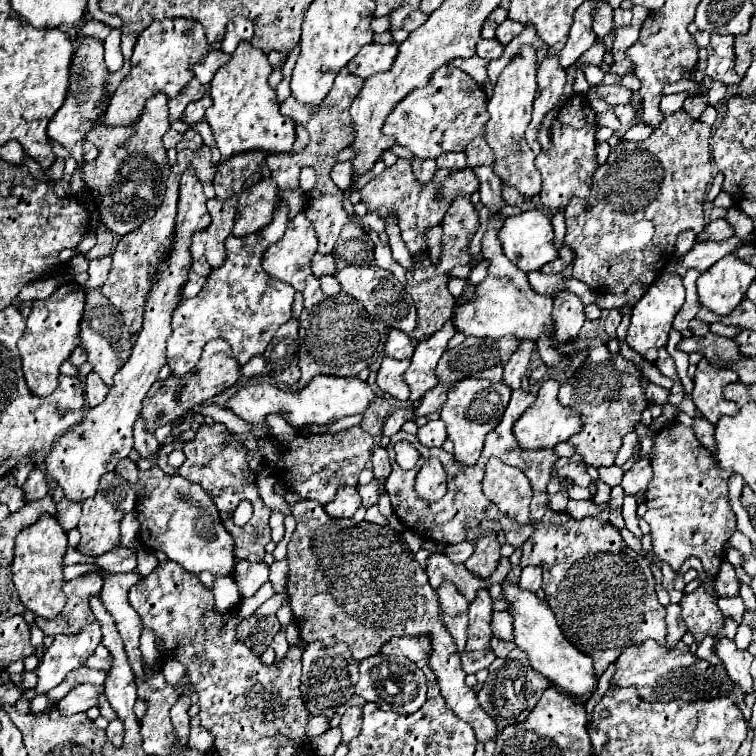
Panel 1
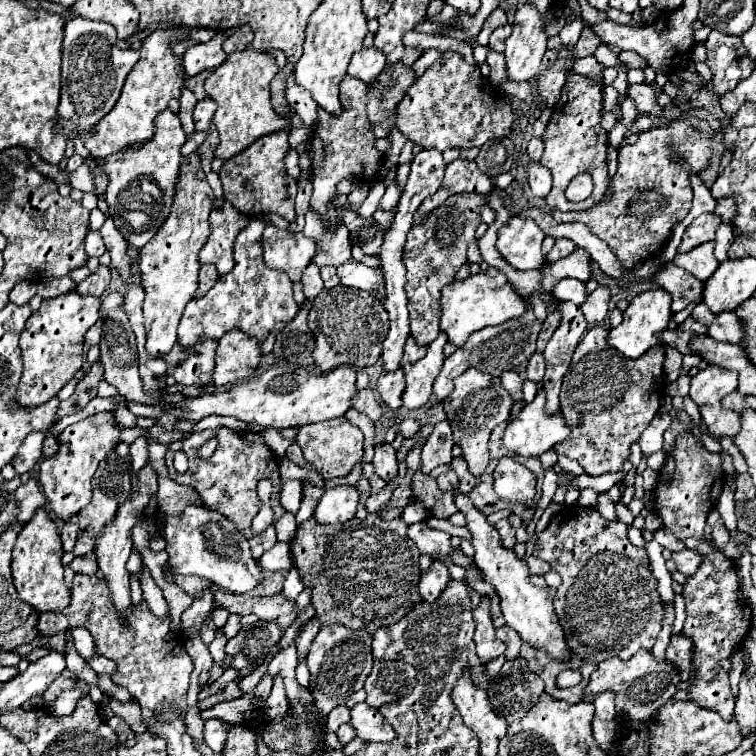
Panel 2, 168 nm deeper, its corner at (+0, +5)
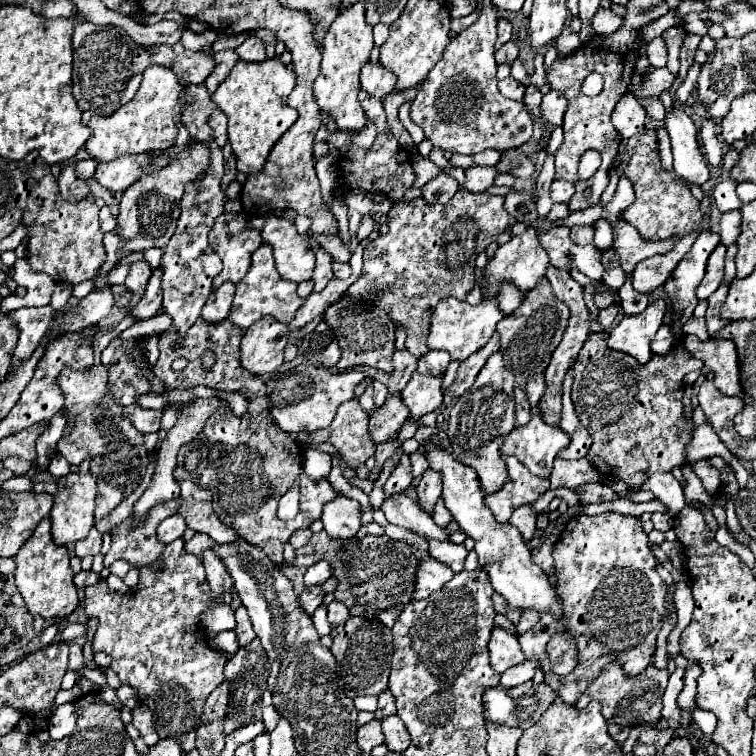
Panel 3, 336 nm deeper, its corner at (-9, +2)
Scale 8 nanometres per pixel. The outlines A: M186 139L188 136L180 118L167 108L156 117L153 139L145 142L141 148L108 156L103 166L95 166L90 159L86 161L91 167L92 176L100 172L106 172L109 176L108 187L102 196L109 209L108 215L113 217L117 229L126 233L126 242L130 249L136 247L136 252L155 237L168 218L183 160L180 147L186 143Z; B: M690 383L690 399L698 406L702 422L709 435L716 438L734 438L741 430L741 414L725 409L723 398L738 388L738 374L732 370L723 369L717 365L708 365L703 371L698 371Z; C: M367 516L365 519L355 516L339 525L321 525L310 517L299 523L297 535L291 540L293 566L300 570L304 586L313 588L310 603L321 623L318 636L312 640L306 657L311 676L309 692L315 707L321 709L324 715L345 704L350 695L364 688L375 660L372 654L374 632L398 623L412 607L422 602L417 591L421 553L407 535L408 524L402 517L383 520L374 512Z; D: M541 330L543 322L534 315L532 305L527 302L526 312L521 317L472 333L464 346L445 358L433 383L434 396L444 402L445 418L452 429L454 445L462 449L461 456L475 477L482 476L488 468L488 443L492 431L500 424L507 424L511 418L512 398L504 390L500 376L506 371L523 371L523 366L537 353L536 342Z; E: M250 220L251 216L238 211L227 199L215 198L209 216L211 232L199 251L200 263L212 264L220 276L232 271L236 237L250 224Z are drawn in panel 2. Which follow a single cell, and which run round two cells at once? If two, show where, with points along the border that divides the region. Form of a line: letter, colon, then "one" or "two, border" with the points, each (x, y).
A: one
B: one
C: two, border (321, 627), (337, 621), (353, 629), (363, 627), (372, 636)
D: two, border (499, 376), (488, 374), (475, 367), (469, 367), (453, 381), (451, 392), (444, 401)
E: one

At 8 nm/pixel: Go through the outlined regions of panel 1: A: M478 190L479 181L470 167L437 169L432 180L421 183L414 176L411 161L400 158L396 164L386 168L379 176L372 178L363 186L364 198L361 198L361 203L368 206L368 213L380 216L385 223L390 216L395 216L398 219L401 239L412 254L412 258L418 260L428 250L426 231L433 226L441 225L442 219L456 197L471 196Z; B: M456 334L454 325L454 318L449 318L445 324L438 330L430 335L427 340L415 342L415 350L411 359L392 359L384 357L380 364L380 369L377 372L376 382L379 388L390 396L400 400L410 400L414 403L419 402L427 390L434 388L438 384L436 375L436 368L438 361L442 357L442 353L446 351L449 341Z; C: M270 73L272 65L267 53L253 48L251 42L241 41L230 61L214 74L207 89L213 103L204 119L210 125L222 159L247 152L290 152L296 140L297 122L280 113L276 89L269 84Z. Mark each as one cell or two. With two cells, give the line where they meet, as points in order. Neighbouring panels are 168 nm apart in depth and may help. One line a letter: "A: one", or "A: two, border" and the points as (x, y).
A: one
B: two, border (411, 359), (409, 366), (402, 376), (409, 388), (409, 398)
C: one

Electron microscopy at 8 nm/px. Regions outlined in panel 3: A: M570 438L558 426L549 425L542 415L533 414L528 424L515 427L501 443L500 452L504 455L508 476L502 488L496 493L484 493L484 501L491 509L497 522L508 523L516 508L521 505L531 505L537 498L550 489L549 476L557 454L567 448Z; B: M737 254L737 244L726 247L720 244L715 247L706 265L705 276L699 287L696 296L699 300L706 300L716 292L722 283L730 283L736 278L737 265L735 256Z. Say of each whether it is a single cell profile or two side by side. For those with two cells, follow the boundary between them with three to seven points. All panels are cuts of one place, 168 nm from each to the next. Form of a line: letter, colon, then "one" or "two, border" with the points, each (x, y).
A: two, border (504, 455), (513, 455), (531, 472), (538, 476), (548, 477)
B: two, border (726, 247), (723, 265), (722, 282)

